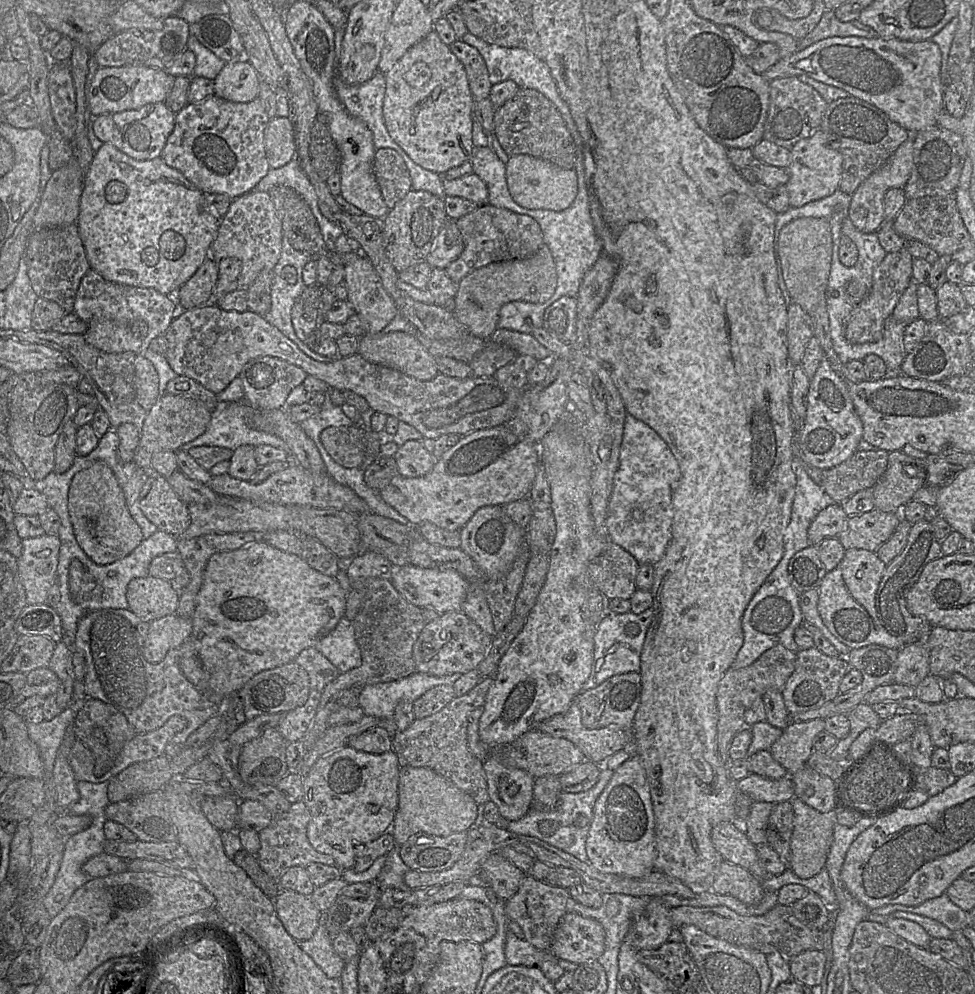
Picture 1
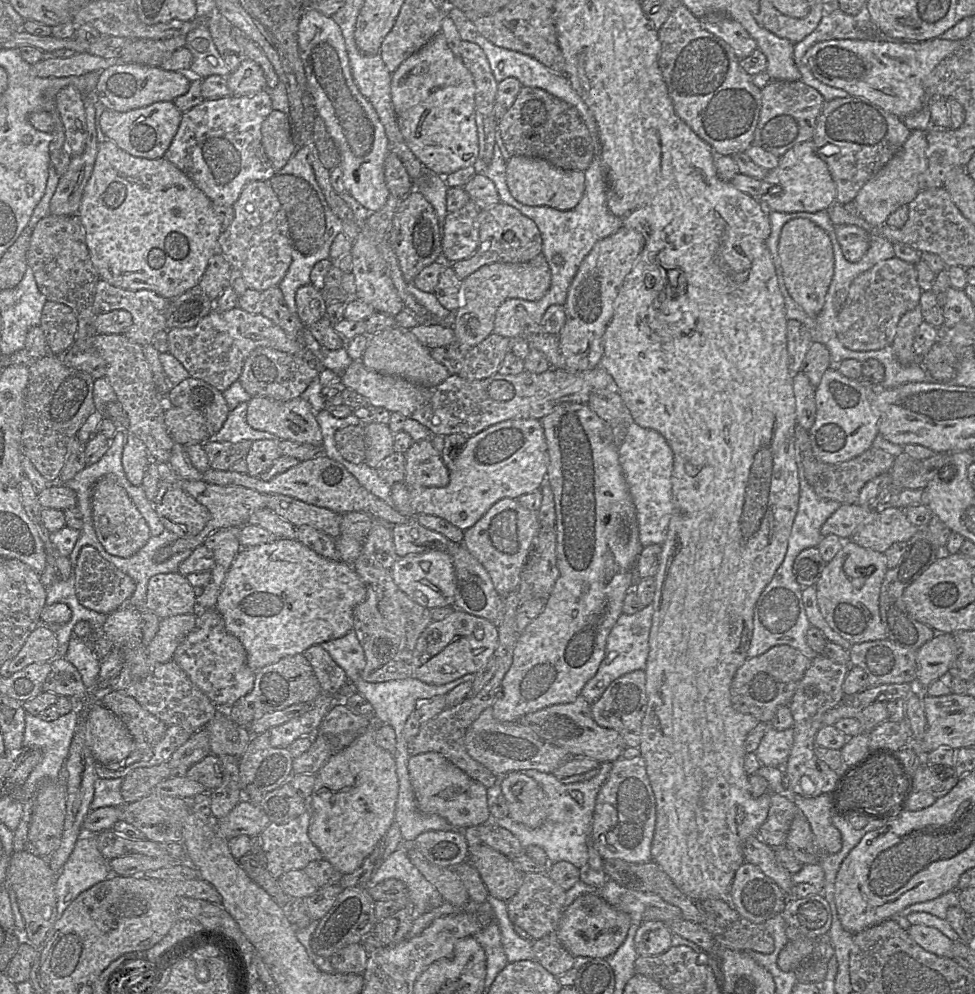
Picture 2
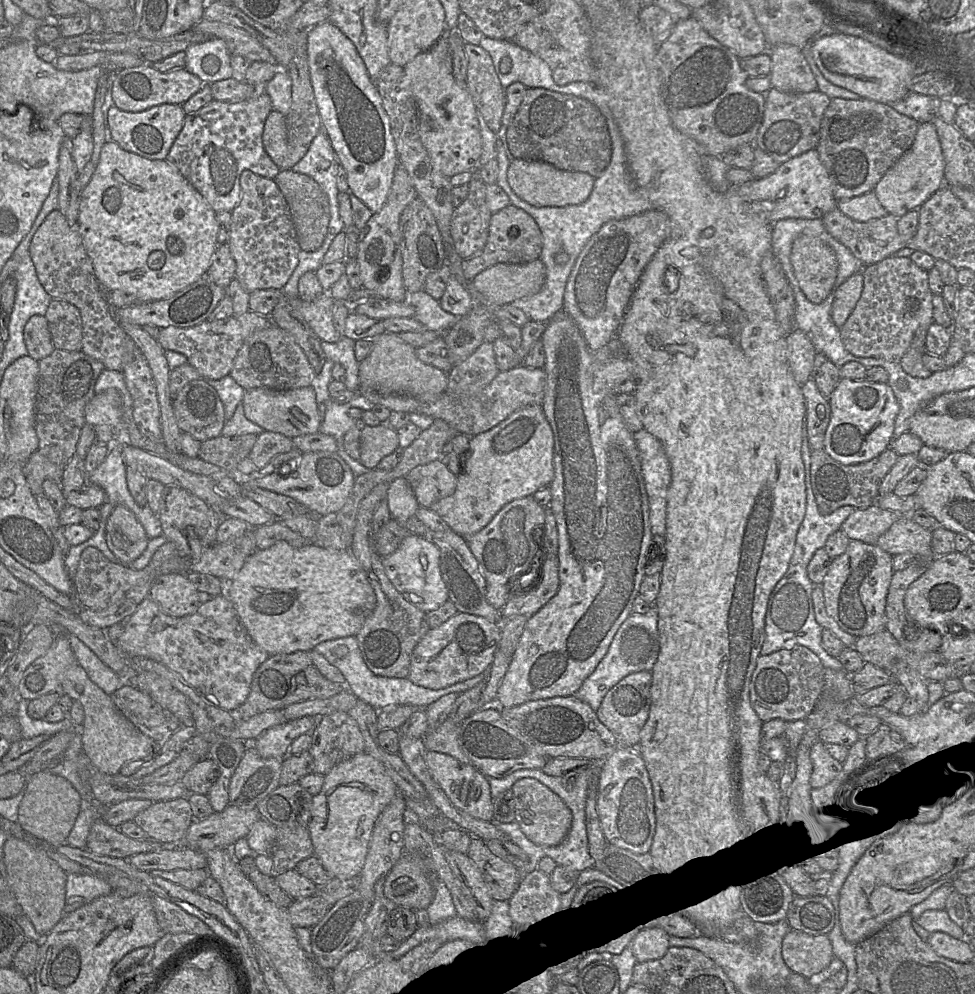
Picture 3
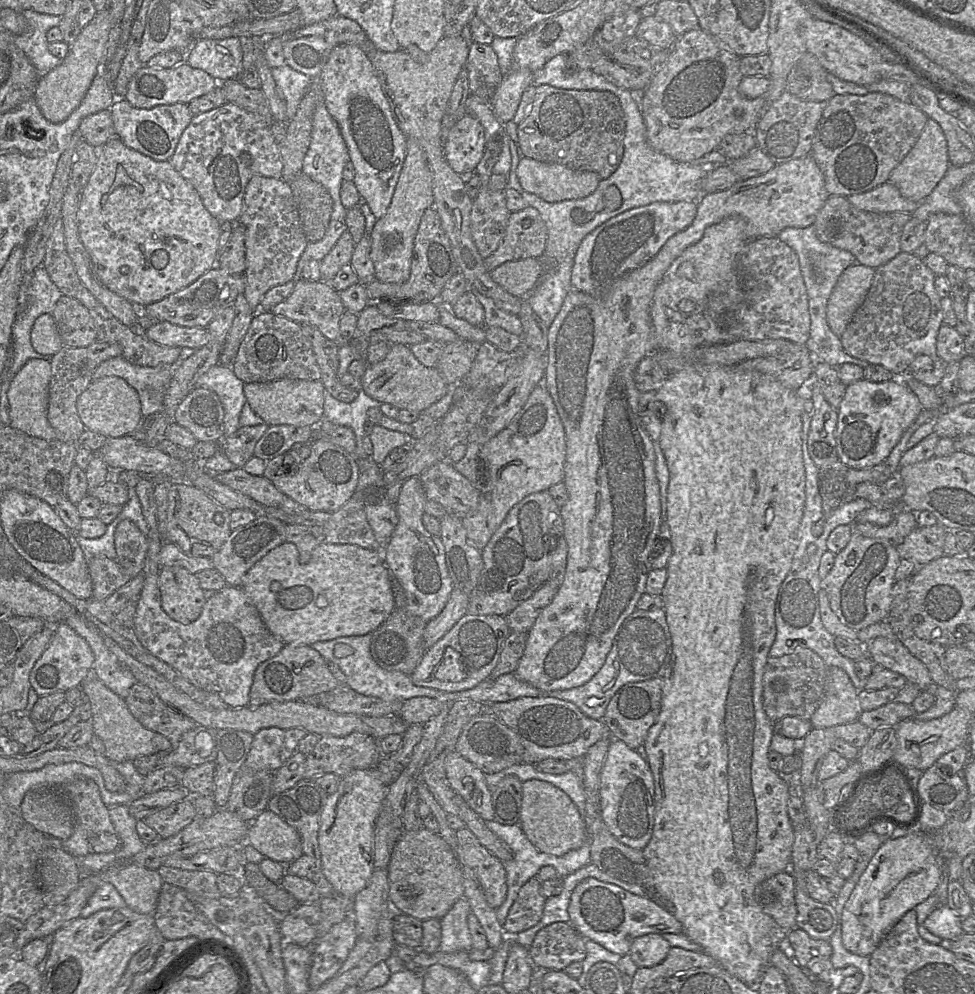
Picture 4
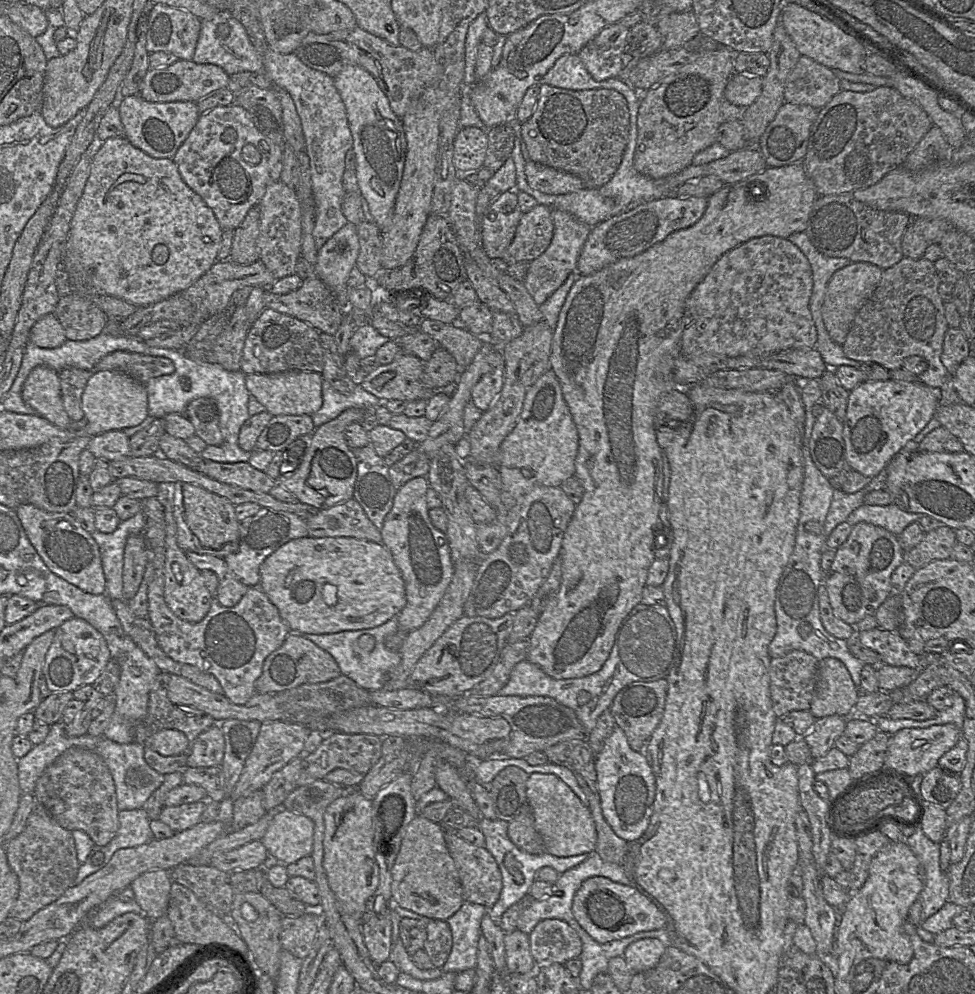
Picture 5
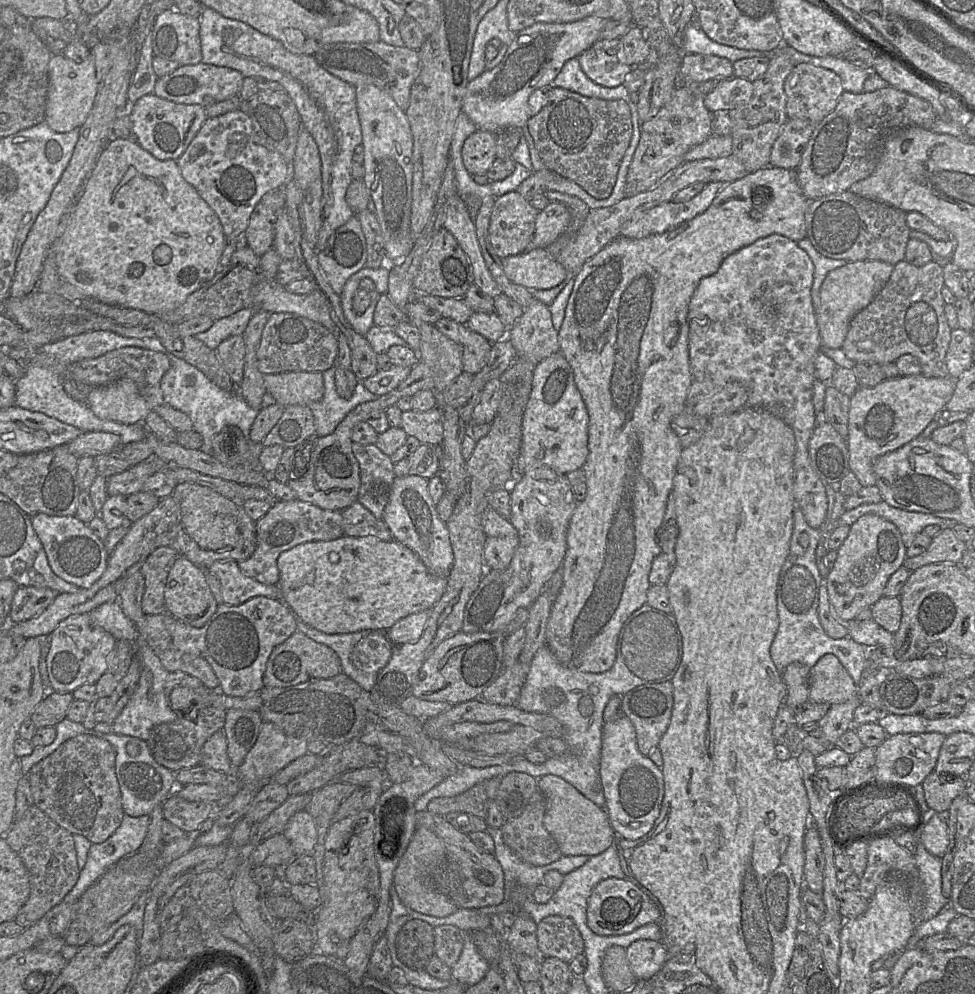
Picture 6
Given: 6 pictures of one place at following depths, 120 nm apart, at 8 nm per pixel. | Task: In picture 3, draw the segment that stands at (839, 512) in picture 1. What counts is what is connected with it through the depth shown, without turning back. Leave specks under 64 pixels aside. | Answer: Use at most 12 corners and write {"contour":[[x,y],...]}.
{"contour":[[878,505],[841,525],[850,540],[876,544],[902,515]]}

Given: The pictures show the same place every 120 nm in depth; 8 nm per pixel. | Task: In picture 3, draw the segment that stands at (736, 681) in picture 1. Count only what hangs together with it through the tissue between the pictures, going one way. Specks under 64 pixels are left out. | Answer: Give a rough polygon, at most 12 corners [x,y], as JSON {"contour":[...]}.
{"contour":[[796,645],[760,655],[750,684],[763,722],[806,720],[824,687]]}

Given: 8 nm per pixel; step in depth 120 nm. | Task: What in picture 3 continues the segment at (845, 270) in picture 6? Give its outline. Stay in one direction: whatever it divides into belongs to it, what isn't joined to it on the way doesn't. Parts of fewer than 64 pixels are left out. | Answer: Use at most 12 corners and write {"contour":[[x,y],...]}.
{"contour":[[855,273],[836,290],[831,318],[841,328],[863,290]]}

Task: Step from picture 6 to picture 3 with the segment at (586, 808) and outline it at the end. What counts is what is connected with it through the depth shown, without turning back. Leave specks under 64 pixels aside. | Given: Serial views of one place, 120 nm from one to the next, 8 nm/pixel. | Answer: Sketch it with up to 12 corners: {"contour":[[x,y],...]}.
{"contour":[[534,778],[511,788],[515,822],[528,840],[559,845],[572,813]]}

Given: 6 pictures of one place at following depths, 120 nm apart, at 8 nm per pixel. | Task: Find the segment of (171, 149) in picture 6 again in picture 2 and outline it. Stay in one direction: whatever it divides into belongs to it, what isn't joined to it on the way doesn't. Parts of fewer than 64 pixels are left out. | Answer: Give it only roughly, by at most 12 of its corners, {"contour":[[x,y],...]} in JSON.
{"contour":[[172,101],[105,109],[104,135],[127,153],[164,157],[182,119]]}

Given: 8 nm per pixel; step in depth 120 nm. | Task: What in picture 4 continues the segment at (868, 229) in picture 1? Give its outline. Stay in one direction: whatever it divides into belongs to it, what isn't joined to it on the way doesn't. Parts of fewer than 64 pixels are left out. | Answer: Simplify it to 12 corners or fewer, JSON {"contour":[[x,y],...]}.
{"contour":[[931,118],[888,182],[915,202],[950,166],[947,141]]}

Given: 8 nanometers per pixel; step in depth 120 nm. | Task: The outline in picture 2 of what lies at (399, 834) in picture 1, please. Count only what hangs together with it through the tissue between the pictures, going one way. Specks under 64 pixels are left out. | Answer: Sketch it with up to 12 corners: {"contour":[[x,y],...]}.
{"contour":[[439,753],[410,756],[421,812],[489,824],[487,788]]}

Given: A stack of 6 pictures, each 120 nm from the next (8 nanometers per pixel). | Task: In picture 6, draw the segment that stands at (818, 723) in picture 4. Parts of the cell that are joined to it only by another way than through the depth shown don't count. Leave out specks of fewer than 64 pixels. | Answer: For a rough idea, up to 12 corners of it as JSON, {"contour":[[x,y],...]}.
{"contour":[[835,655],[811,668],[810,701],[841,704],[857,685]]}

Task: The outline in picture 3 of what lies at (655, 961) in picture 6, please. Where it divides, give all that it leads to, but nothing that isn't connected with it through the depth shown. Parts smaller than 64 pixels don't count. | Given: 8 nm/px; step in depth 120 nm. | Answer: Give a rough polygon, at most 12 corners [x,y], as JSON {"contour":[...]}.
{"contour":[[659,927],[641,929],[630,944],[638,962],[657,960],[670,947]]}

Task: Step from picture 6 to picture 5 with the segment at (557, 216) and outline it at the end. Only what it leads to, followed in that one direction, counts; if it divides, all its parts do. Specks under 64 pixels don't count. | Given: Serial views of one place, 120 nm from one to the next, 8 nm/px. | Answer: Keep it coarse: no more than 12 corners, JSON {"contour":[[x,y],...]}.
{"contour":[[552,210],[522,215],[511,244],[496,263],[534,261],[549,247]]}

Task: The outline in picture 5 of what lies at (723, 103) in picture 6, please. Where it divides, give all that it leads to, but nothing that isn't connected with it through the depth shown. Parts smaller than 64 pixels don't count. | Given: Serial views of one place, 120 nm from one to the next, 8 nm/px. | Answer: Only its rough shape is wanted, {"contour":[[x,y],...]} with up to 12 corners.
{"contour":[[734,73],[725,98],[747,108],[762,92],[763,77]]}

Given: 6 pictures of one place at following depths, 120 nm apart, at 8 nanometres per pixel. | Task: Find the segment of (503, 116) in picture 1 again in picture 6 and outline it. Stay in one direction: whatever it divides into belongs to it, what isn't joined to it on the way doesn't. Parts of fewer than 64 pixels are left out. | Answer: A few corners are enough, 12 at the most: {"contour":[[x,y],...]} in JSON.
{"contour":[[551,87],[526,127],[548,170],[598,200],[632,137],[624,100]]}

